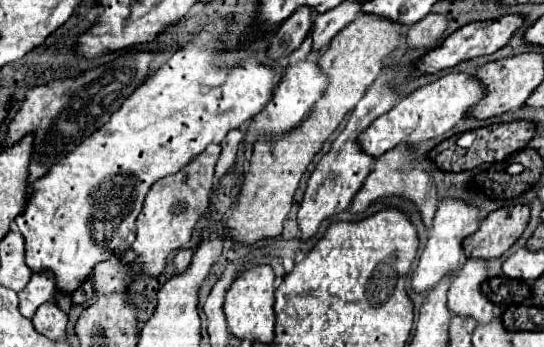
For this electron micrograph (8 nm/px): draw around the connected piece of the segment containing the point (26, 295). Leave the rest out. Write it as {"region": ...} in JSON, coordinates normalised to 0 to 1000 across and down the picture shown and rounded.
{"region":[[[75,784],[75,790],[61,790],[53,818],[31,847],[35,853],[35,899],[46,916],[61,916],[64,893],[79,876],[97,865],[101,841],[101,807],[90,784]]]}

